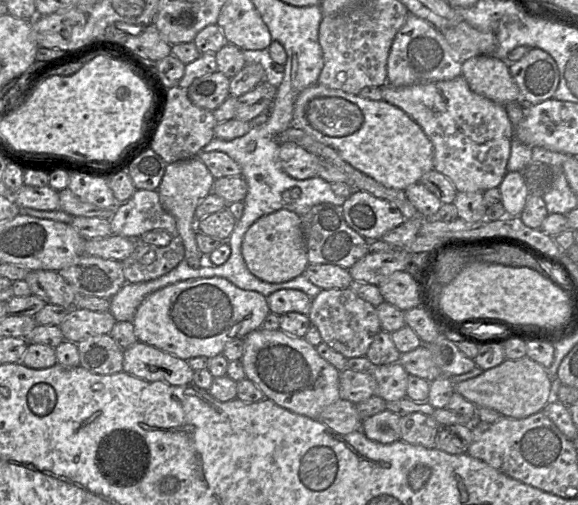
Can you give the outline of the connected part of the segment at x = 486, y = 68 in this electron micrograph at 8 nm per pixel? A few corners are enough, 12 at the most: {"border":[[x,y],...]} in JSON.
{"border":[[475,56],[461,75],[473,92],[505,106],[522,101],[508,61]]}

